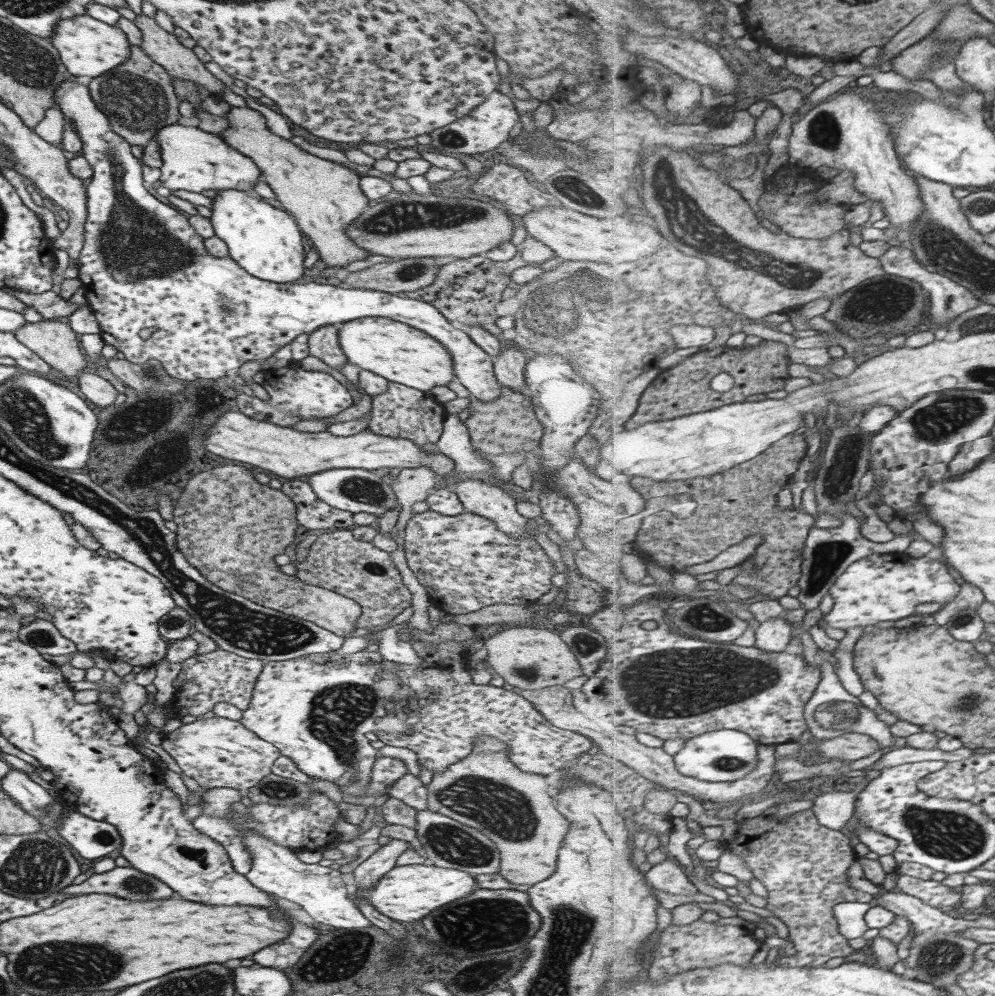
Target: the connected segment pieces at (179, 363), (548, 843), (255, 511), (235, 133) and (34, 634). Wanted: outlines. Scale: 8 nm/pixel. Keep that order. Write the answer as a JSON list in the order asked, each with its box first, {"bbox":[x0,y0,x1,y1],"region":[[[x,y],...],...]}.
[{"bbox":[53,75,502,402],"region":[[[68,75],[60,82],[53,91],[53,100],[65,120],[73,123],[81,140],[80,154],[92,171],[85,185],[86,219],[76,277],[97,319],[101,340],[121,352],[127,362],[145,364],[155,359],[175,380],[219,379],[235,372],[243,362],[265,360],[299,334],[310,333],[320,326],[363,317],[383,317],[412,326],[442,344],[451,355],[455,380],[469,391],[469,396],[489,402],[501,394],[502,388],[492,371],[493,358],[429,303],[375,290],[337,287],[324,281],[303,284],[264,281],[247,274],[228,256],[215,258],[207,254],[204,240],[193,231],[185,216],[177,208],[155,199],[144,186],[140,162],[131,155],[129,144],[111,132],[107,117],[93,104],[88,88],[73,78]]]},{"bbox":[426,735,567,885],"region":[[[481,735],[475,738],[466,757],[432,774],[426,787],[426,805],[431,812],[442,814],[455,822],[470,826],[485,835],[498,850],[498,875],[513,885],[534,885],[555,872],[556,856],[561,840],[567,832],[565,818],[557,812],[545,776],[519,770],[509,759],[506,746],[495,737]]]},{"bbox":[172,463,362,638],"region":[[[234,463],[194,474],[175,500],[172,520],[176,524],[174,533],[177,550],[207,582],[223,591],[240,595],[258,606],[269,607],[324,628],[339,638],[348,638],[348,632],[355,629],[362,610],[352,599],[331,590],[301,584],[295,576],[282,574],[280,566],[274,563],[274,556],[285,552],[285,548],[295,538],[295,528],[298,526],[296,508],[291,499],[279,489],[271,489],[269,485],[255,481],[249,466]]]},{"bbox":[218,106,369,268],"region":[[[231,106],[224,117],[227,121],[227,130],[221,132],[218,135],[219,138],[223,139],[225,145],[233,148],[239,154],[244,154],[261,171],[261,180],[271,188],[275,194],[274,198],[277,199],[281,208],[294,218],[300,233],[303,233],[313,243],[321,267],[344,268],[350,262],[363,260],[369,255],[367,251],[353,245],[353,240],[345,235],[345,227],[367,208],[368,198],[359,188],[360,176],[357,173],[350,172],[338,164],[329,162],[329,160],[321,160],[313,154],[304,152],[292,144],[290,140],[283,140],[281,136],[275,136],[265,126],[263,116],[251,108],[233,108]]]},{"bbox":[17,619,76,657],"region":[[[37,619],[27,624],[26,628],[17,634],[19,642],[31,646],[39,655],[46,654],[53,657],[76,652],[73,642],[60,636],[54,626],[45,620]]]}]

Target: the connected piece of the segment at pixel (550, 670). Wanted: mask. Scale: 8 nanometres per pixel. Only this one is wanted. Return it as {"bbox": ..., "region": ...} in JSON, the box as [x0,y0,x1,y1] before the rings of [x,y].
{"bbox":[477,628,582,691],"region":[[[504,628],[491,638],[477,641],[480,653],[486,656],[490,670],[504,680],[506,691],[537,690],[561,686],[567,680],[581,676],[582,672],[569,648],[560,640],[557,630],[539,628]]]}

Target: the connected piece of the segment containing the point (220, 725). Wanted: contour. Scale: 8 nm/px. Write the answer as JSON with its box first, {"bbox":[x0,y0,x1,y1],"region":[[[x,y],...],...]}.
{"bbox":[160,716,280,793],"region":[[[215,716],[163,734],[160,746],[175,760],[182,774],[193,778],[201,788],[232,788],[242,793],[267,776],[280,755],[272,744],[257,738],[238,721]]]}

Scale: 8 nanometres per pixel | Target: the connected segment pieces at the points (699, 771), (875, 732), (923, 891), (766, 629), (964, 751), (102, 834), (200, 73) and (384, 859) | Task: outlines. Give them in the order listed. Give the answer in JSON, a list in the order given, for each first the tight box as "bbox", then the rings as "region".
[{"bbox":[674,728,760,782],"region":[[[733,728],[709,731],[687,740],[685,748],[674,758],[677,768],[685,775],[709,782],[735,782],[751,774],[760,763],[758,743],[745,731]]]},{"bbox":[805,661,895,747],"region":[[[820,661],[819,669],[822,670],[822,679],[805,711],[808,731],[817,739],[817,742],[854,732],[871,736],[873,740],[879,742],[881,747],[893,745],[895,742],[891,732],[889,732],[889,724],[884,724],[880,717],[876,716],[872,710],[864,707],[861,700],[857,696],[853,696],[843,686],[834,665],[828,661]]]},{"bbox":[897,875,962,908],"region":[[[901,875],[897,880],[898,891],[907,893],[931,906],[943,908],[961,902],[962,893],[951,890],[949,886],[941,885],[941,881],[923,880],[920,878]]]},{"bbox":[756,619,792,653],"region":[[[771,619],[760,624],[756,630],[756,648],[771,653],[792,650],[786,642],[791,636],[791,623],[785,619]]]},{"bbox":[874,746,977,771],"region":[[[905,746],[885,753],[874,764],[874,768],[881,771],[884,768],[891,768],[892,766],[901,766],[902,764],[928,760],[953,762],[973,756],[975,752],[977,750],[965,746],[953,752],[941,750],[939,747],[935,750],[921,750]]]},{"bbox":[55,810,121,862],"region":[[[69,810],[57,816],[55,822],[56,832],[59,834],[61,840],[65,840],[70,844],[83,859],[92,862],[101,860],[104,857],[108,857],[110,852],[117,850],[121,846],[121,839],[117,829],[108,822],[93,820]]]},{"bbox":[132,15,224,98],"region":[[[135,15],[132,21],[141,32],[140,49],[157,65],[162,66],[170,77],[177,77],[188,81],[193,81],[199,86],[203,86],[211,96],[221,98],[221,89],[224,84],[215,76],[211,75],[203,63],[199,61],[193,51],[183,46],[174,34],[169,34],[161,29],[151,17],[143,15]]]},{"bbox":[352,839,411,891],"region":[[[390,839],[385,845],[379,846],[379,848],[377,848],[377,850],[375,850],[367,859],[363,859],[359,862],[352,870],[356,891],[364,891],[365,889],[376,885],[379,878],[396,865],[399,855],[405,852],[408,848],[411,848],[408,842],[405,842],[404,840]]]}]

